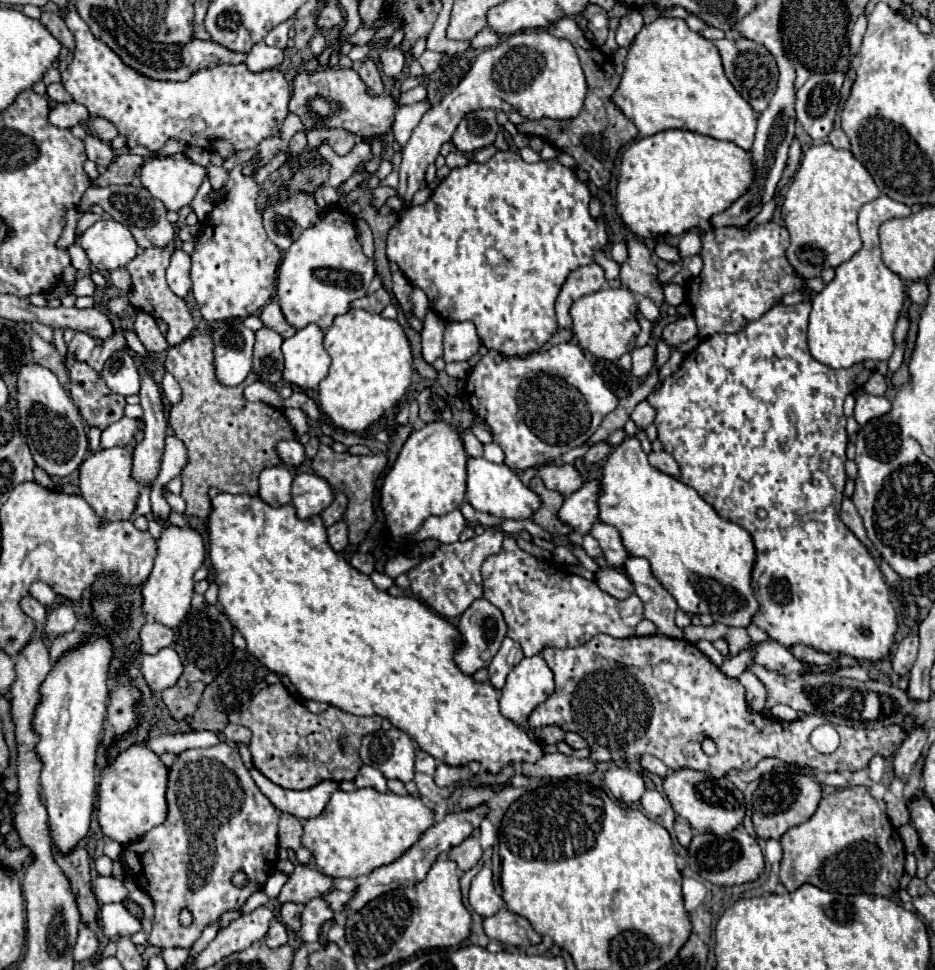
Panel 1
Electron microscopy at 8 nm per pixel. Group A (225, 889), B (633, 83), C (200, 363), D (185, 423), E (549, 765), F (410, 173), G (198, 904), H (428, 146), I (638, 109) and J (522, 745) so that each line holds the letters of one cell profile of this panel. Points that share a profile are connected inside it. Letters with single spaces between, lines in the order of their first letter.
A G
B I
C D
E
F H
J

